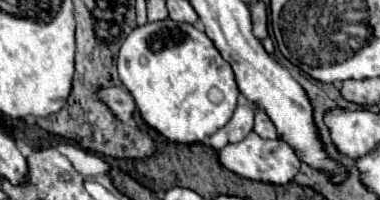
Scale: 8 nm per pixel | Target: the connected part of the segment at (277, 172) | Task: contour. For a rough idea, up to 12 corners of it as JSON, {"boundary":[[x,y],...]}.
{"boundary":[[256,132],[226,144],[220,162],[238,176],[288,184],[300,170],[282,138]]}

